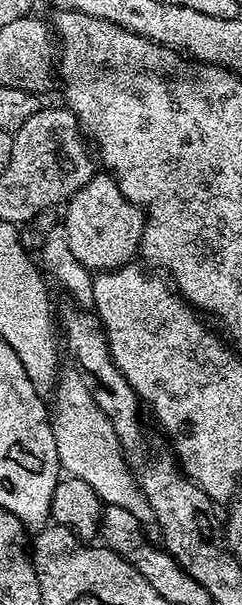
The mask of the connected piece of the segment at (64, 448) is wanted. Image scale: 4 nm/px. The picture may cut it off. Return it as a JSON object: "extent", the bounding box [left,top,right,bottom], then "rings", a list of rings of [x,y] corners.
{"extent":[51,369,141,507],"rings":[[[76,369],[62,370],[55,380],[55,390],[52,395],[51,422],[60,470],[66,476],[79,481],[87,481],[87,485],[91,485],[91,489],[95,489],[95,493],[101,498],[102,504],[111,507],[126,506],[127,500],[121,495],[140,496],[141,486],[137,484],[137,476],[130,471],[129,465],[125,461],[125,452],[121,450],[121,442],[107,417],[107,413],[103,413],[103,409],[99,409],[99,405],[95,405],[95,397],[89,391],[85,376]]]}

